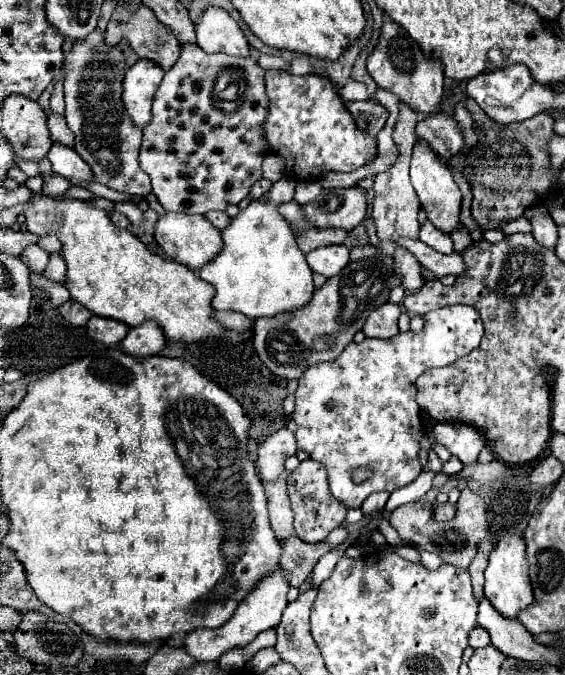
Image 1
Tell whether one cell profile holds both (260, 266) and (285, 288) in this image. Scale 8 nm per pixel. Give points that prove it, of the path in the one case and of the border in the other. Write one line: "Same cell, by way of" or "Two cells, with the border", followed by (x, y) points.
Same cell, by way of (273, 273)

